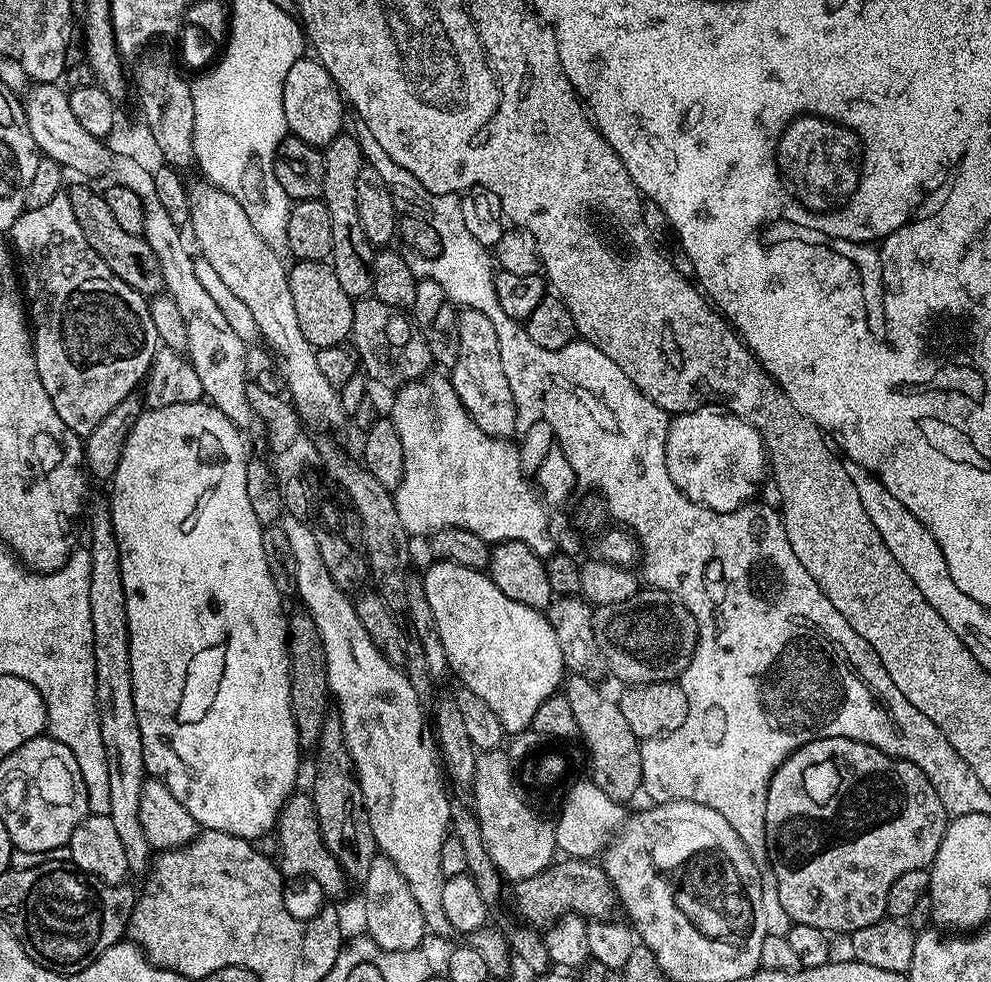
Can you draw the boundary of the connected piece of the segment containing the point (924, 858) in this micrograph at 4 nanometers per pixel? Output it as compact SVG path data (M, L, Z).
M850 738L810 742L778 766L766 794L766 842L778 882L778 902L793 924L814 926L826 934L850 934L885 919L890 886L901 874L931 865L949 819L934 786L918 766Z

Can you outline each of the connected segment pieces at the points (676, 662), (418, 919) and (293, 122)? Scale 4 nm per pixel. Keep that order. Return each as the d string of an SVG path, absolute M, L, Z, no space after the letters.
M651 586L626 602L599 605L592 613L592 625L607 671L628 686L683 677L700 637L696 619L668 593Z
M378 854L362 882L364 900L368 909L364 920L368 923L367 935L375 941L382 952L411 952L421 947L426 935L423 912L411 893L407 879L383 854Z
M302 58L290 66L282 90L282 106L286 114L288 132L302 142L317 146L327 146L334 137L341 135L344 124L346 100L334 78L315 58Z

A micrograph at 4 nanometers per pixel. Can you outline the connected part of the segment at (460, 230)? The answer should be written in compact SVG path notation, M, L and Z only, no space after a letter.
M365 147L364 157L369 167L378 170L378 174L382 176L382 180L386 182L395 199L403 205L405 203L408 206L419 206L417 209L434 226L434 230L439 232L441 242L439 256L434 259L411 257L408 260L411 272L417 279L438 282L457 307L478 309L488 316L488 296L492 296L492 300L497 298L496 268L489 251L470 234L466 222L463 221L461 195L455 192L444 195L434 195L427 192L409 171L398 166L381 148Z

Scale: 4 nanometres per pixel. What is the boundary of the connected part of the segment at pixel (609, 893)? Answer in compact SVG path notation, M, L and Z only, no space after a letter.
M564 858L555 861L545 871L535 875L534 878L526 878L517 881L514 885L514 906L517 912L525 919L525 923L536 928L546 928L556 923L567 914L580 915L589 921L606 920L613 915L612 911L618 908L618 899L610 878L604 873L599 863L575 858Z

